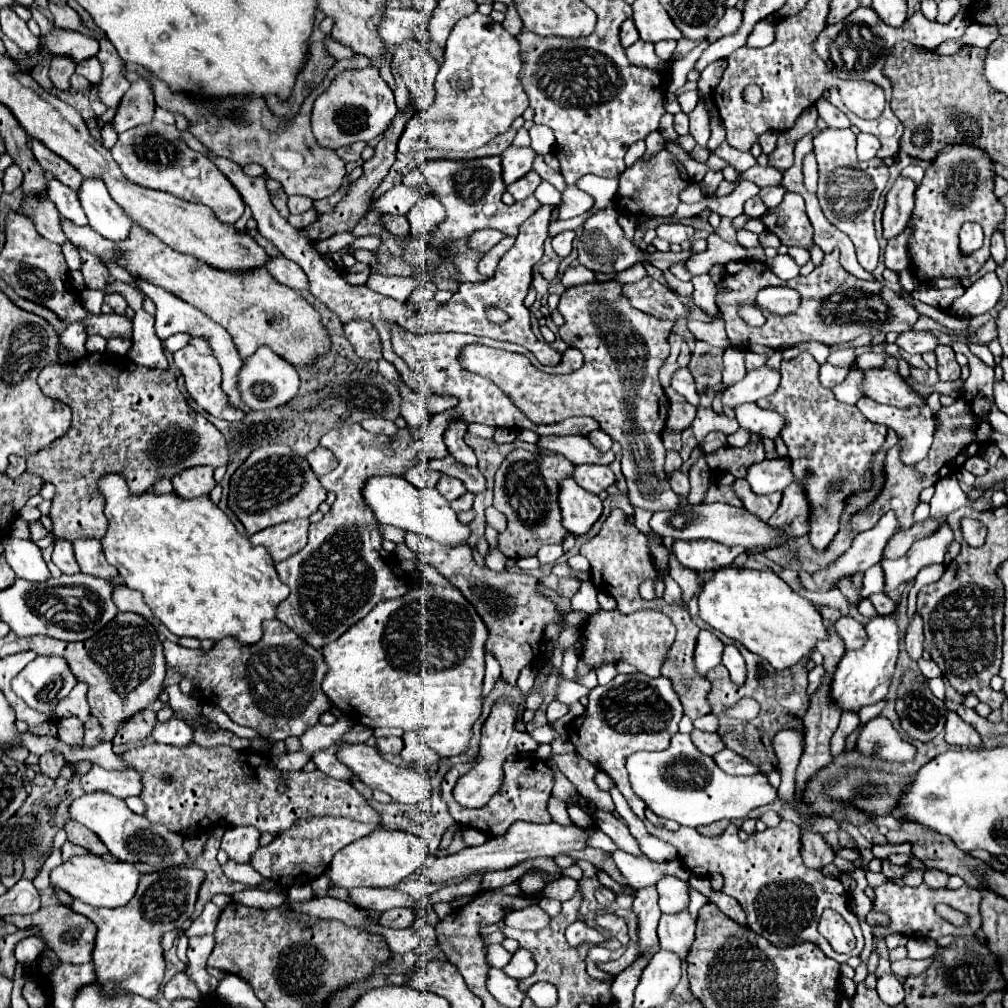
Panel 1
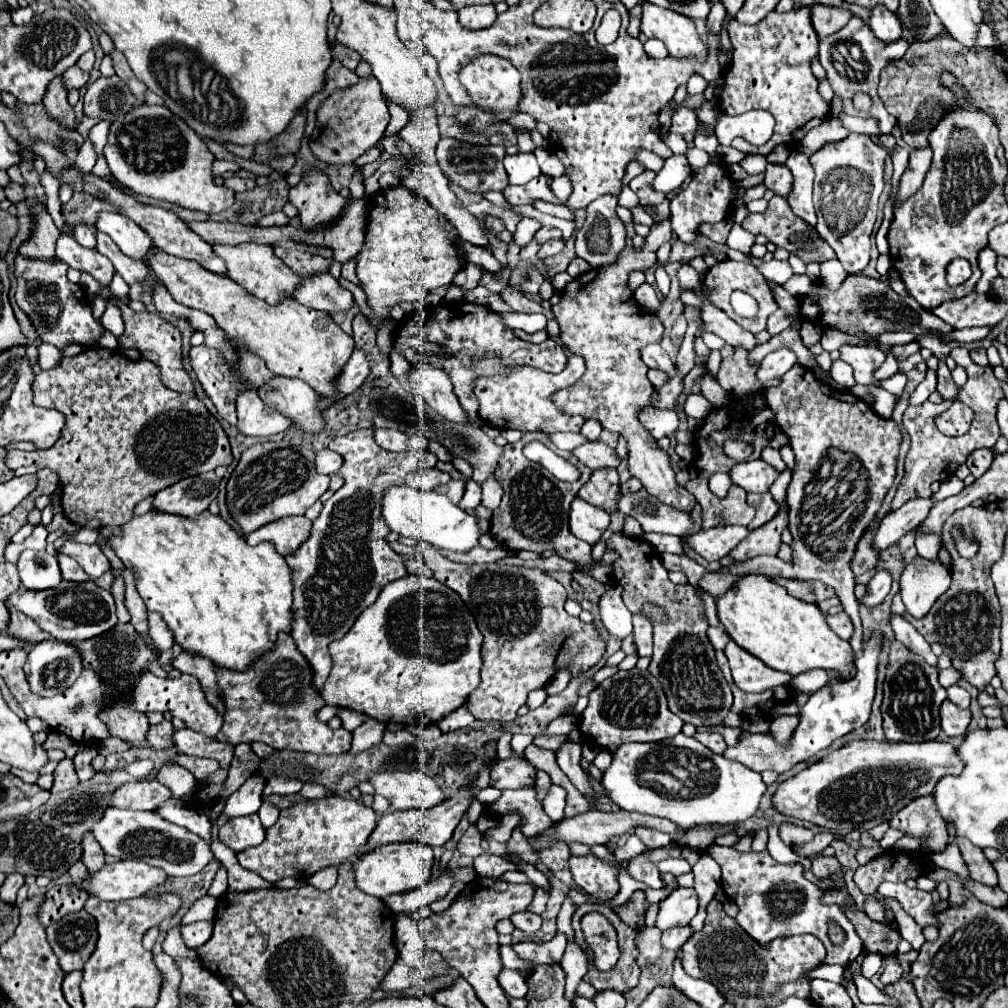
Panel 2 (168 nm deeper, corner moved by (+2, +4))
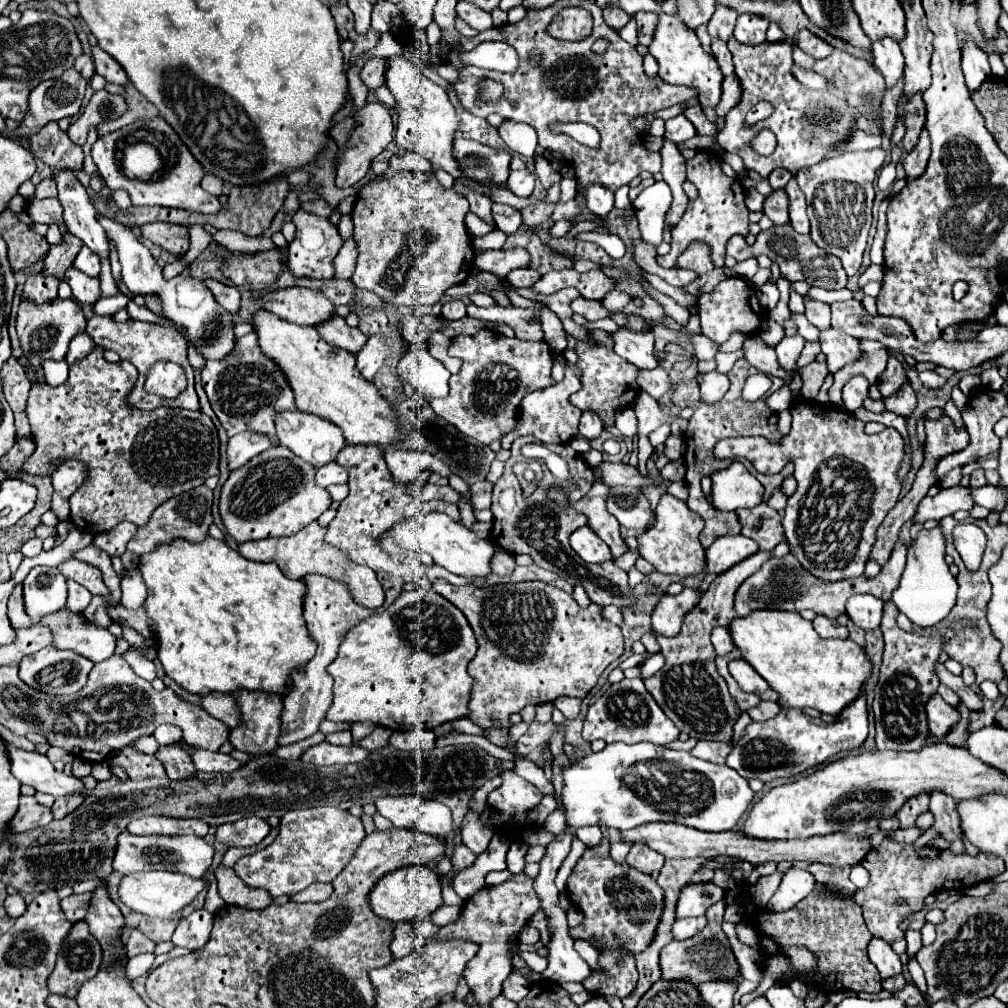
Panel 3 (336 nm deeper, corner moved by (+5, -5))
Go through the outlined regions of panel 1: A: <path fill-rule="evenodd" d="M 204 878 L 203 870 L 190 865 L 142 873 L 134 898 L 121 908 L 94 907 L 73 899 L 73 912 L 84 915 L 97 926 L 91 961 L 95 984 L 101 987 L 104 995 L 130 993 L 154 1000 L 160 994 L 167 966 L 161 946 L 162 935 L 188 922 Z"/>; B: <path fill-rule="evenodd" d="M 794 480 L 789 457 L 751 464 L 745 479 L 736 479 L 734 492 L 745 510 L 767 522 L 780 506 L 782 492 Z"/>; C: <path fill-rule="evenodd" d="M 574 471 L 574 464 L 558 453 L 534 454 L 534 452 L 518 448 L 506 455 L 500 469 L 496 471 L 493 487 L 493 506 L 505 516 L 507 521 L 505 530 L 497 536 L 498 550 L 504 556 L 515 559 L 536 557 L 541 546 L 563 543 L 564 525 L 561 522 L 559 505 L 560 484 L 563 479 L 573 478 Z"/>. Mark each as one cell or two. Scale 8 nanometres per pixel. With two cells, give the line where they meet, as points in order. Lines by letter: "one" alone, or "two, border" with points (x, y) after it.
A: one
B: two, border (744, 479), (755, 493), (766, 494), (776, 490), (781, 492)
C: one

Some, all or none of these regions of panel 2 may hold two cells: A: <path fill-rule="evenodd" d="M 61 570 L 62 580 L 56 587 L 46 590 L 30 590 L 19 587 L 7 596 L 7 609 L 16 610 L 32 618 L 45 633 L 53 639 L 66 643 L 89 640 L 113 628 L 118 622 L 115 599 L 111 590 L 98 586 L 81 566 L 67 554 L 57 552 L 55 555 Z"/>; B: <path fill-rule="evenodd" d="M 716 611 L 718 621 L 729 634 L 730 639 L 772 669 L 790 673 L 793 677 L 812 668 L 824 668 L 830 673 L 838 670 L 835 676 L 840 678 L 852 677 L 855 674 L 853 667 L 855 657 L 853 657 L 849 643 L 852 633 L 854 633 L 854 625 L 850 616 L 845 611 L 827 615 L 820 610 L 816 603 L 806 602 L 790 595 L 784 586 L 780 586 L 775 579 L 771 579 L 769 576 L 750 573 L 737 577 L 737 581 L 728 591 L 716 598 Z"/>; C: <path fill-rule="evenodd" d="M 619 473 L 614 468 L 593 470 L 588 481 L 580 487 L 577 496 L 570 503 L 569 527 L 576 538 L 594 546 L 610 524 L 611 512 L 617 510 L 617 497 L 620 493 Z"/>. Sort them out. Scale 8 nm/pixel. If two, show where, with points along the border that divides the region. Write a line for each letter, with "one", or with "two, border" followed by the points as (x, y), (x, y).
A: two, border (62, 579), (72, 581), (90, 579)
B: two, border (826, 614), (825, 621), (840, 637), (848, 641)
C: two, border (577, 494), (585, 501), (603, 507), (610, 513)

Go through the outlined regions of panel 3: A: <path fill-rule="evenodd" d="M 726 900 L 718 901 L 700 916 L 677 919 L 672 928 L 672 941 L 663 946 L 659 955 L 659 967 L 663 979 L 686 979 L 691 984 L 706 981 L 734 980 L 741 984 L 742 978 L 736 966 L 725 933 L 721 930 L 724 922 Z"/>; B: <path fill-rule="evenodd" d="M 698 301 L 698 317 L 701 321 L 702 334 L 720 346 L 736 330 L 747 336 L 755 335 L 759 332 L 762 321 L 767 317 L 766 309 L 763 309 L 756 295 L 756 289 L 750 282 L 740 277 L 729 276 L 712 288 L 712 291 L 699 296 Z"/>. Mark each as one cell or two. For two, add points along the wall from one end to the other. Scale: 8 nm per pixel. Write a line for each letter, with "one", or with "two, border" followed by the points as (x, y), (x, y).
A: two, border (706, 914), (706, 924), (700, 931), (681, 940), (672, 940)
B: one

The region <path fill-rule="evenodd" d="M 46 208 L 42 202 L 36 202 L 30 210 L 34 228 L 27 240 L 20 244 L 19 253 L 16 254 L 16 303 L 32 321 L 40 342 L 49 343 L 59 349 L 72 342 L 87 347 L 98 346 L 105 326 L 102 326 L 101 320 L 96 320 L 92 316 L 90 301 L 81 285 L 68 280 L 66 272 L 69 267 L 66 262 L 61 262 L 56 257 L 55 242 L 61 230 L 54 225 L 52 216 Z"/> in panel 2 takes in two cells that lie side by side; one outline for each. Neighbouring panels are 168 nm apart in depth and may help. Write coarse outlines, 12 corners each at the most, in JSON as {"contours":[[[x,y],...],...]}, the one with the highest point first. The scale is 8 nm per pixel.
{"contours":[[[42,202],[30,210],[34,228],[19,254],[56,257],[61,230]],[[17,253],[16,303],[40,342],[98,346],[92,316],[66,262]]]}

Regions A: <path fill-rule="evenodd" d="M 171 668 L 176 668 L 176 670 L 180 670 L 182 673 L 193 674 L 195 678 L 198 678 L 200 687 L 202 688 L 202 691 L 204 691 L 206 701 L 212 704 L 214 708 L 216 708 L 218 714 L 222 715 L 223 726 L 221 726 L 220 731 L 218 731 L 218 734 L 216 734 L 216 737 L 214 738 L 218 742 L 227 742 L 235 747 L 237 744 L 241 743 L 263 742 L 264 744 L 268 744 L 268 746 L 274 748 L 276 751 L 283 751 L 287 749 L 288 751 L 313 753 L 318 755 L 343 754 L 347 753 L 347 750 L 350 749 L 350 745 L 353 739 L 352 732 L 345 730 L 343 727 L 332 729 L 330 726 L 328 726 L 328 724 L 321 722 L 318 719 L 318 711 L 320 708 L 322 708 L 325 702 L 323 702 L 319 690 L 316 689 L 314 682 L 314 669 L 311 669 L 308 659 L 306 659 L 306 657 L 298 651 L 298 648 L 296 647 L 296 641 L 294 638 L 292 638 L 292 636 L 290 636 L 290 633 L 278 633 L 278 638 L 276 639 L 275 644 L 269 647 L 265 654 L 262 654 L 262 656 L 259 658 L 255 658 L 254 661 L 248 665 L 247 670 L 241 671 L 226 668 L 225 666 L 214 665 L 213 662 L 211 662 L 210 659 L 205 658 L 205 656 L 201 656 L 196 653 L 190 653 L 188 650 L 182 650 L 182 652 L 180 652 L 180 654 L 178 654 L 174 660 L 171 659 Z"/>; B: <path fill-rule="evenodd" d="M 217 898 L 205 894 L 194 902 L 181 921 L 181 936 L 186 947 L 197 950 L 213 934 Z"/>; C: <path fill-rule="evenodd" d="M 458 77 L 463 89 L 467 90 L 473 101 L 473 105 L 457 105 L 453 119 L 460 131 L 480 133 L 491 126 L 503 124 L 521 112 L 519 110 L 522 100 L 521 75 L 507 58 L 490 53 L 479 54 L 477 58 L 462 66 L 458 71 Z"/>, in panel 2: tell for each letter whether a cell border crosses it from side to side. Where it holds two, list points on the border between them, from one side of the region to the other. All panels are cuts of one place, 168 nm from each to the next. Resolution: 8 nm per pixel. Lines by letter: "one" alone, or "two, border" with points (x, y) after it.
A: two, border (215, 665), (213, 672), (216, 677), (216, 685), (221, 692), (224, 702), (222, 715)
B: two, border (212, 921), (194, 921), (181, 926)
C: one

